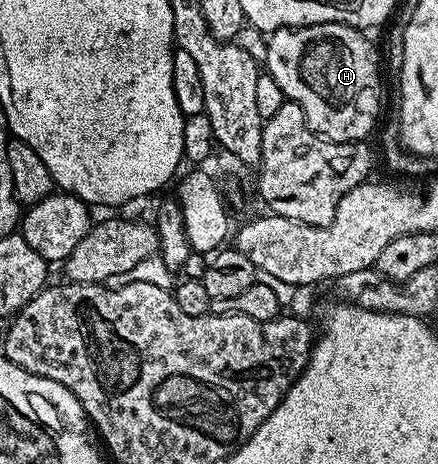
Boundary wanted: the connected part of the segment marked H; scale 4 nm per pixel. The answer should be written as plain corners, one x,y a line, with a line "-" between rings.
310,24
304,28
279,28
276,32
270,33
266,37
267,56
265,59
265,72
281,86
284,97
292,104
299,104
305,114
307,124
315,133
324,140
338,140
340,142
363,142
368,139
367,135
375,128
375,123
379,120
379,111
383,108
383,80
379,77
379,64
381,68
381,52
374,48
366,40
364,33
358,28
350,28
348,24

